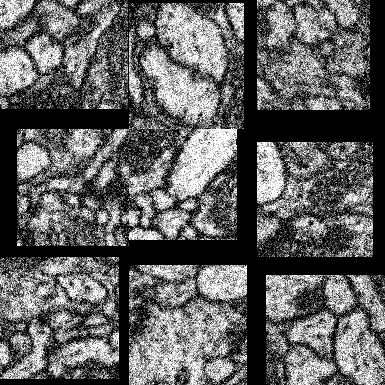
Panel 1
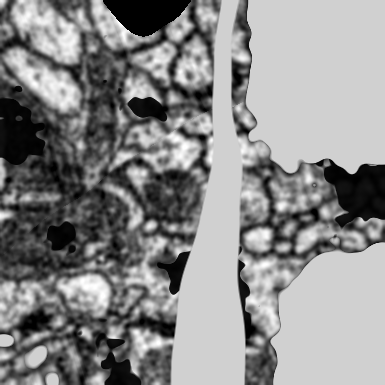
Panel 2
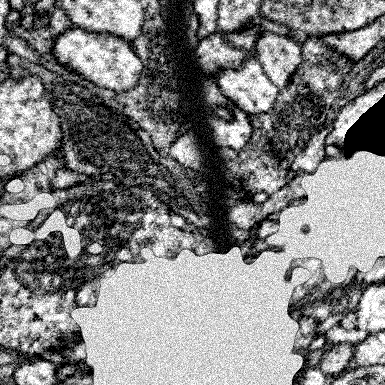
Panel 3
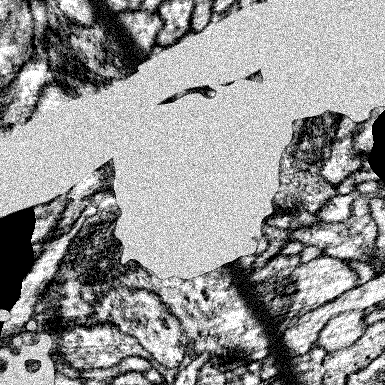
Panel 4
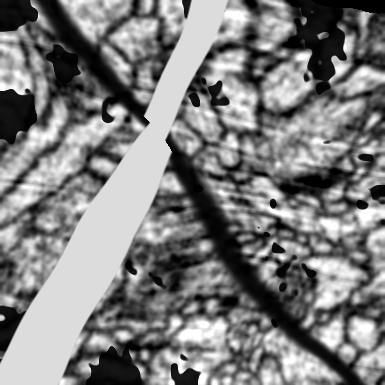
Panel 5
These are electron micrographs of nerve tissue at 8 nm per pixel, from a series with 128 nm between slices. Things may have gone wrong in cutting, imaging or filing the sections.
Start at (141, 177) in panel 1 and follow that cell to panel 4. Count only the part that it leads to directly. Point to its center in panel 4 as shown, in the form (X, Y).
(342, 161)

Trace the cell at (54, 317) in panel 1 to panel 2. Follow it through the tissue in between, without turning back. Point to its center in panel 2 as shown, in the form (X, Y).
(57, 323)

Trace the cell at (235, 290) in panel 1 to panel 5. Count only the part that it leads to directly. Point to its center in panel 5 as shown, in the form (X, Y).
(294, 300)

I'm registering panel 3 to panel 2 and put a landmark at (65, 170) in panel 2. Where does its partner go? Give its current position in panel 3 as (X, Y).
(130, 152)

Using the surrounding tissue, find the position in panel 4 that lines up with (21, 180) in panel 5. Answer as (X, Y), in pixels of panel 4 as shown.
(73, 216)

